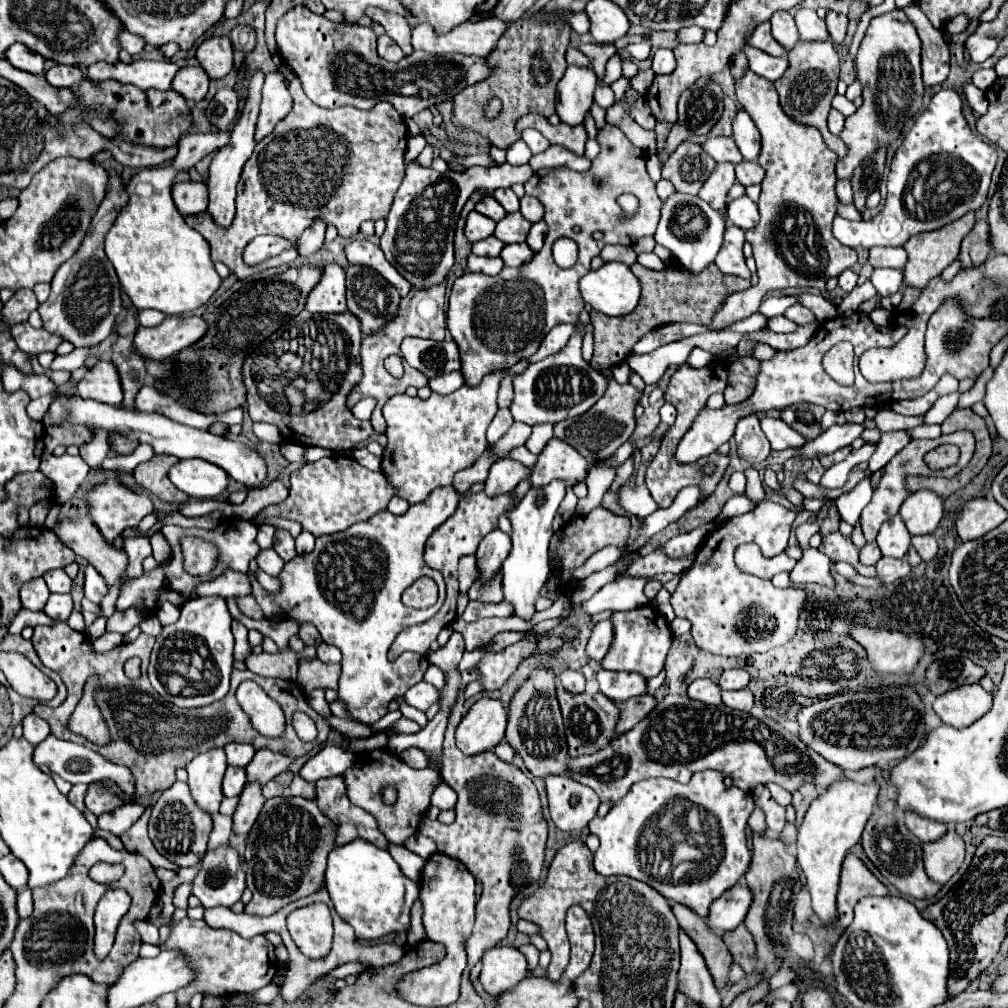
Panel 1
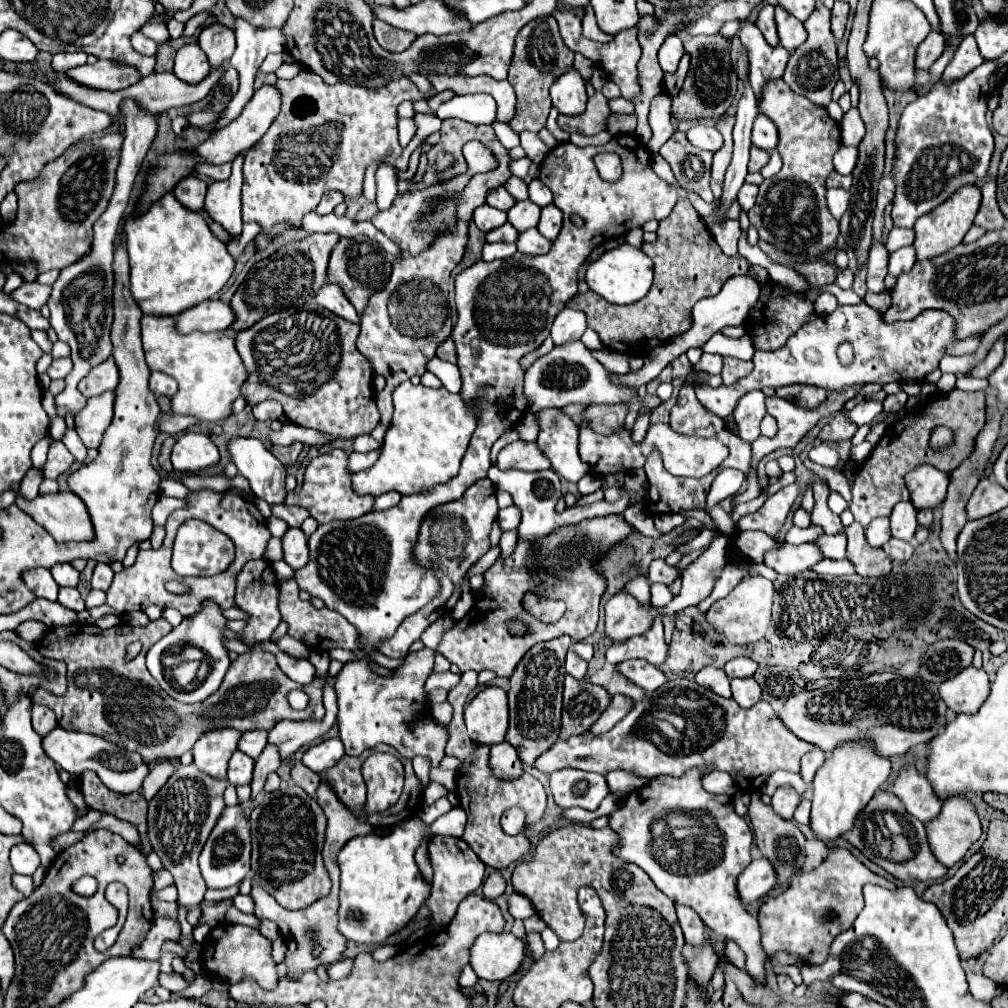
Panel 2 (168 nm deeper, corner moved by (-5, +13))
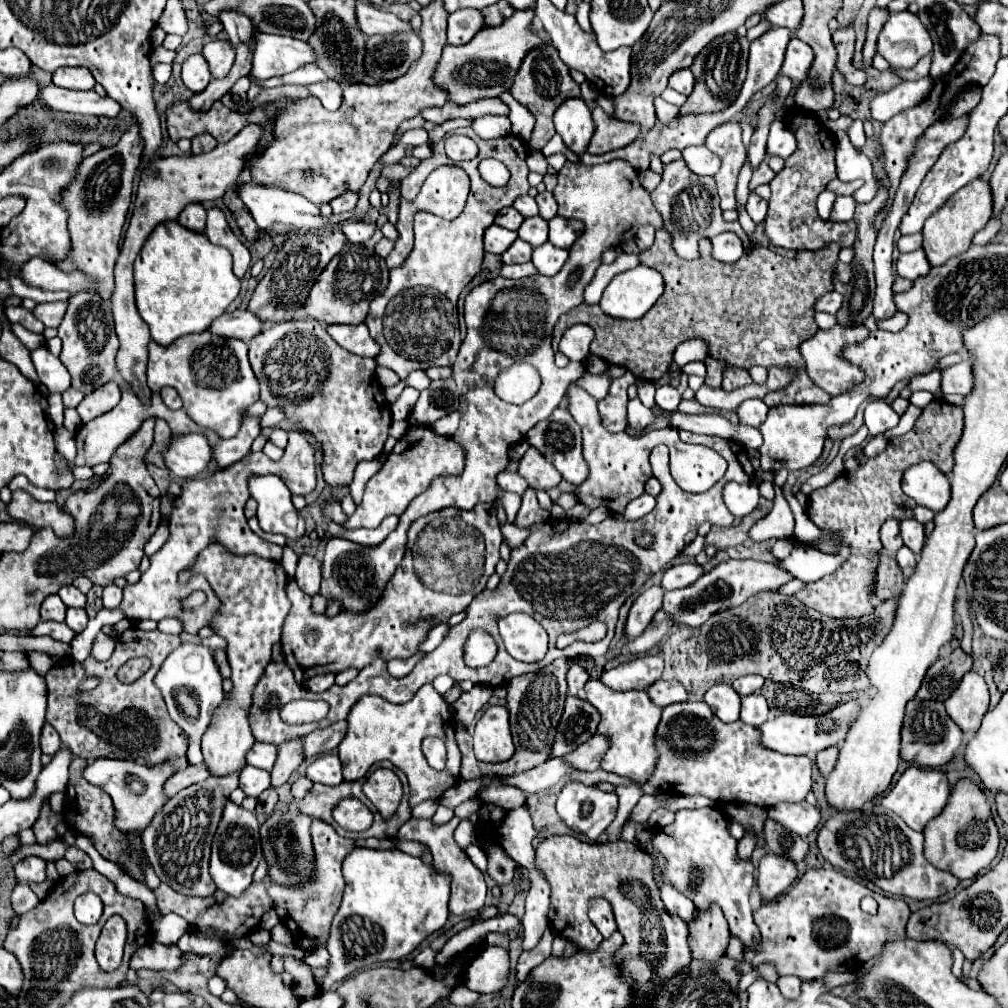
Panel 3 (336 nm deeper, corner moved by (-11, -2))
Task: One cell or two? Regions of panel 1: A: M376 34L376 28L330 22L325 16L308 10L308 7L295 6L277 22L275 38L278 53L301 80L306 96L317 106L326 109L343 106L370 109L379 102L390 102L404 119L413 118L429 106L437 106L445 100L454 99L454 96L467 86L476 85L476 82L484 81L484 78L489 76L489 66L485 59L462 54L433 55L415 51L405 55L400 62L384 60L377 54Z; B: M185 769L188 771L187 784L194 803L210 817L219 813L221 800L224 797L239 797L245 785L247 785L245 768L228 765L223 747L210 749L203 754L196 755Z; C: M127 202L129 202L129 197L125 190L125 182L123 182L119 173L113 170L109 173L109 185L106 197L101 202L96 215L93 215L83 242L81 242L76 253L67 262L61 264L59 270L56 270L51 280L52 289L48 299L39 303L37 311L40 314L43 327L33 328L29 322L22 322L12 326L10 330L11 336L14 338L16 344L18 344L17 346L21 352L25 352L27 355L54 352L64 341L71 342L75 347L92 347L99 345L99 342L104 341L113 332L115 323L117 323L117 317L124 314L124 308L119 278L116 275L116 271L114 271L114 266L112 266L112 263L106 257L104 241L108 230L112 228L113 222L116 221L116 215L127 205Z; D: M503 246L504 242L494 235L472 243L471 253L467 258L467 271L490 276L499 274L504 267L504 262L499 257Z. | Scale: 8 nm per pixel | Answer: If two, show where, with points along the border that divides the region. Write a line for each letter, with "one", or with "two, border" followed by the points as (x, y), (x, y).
A: one
B: two, border (228, 765), (221, 781), (221, 789), (225, 796)
C: two, border (43, 327), (53, 333), (57, 333), (65, 340)
D: two, border (471, 253), (485, 255), (498, 257)

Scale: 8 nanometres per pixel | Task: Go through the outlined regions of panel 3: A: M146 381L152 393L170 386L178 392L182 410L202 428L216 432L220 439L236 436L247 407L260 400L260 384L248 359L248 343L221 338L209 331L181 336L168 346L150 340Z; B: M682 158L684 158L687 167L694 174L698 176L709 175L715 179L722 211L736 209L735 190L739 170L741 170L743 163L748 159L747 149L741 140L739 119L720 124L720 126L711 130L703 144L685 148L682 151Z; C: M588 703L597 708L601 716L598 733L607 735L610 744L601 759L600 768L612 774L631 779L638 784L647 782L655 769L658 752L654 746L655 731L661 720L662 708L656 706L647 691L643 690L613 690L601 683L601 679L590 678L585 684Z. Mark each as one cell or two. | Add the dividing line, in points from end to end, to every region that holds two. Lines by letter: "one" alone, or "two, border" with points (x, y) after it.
A: one
B: two, border (703, 143), (721, 161), (720, 167), (712, 177)
C: one

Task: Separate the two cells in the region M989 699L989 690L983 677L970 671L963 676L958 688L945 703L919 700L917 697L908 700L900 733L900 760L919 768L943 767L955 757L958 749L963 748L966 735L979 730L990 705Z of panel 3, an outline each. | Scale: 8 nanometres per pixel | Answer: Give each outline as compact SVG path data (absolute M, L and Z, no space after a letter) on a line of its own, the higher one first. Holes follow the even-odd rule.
M970 671L944 706L951 720L965 735L976 733L989 708L989 690L982 676Z
M917 697L907 701L900 733L900 760L919 768L940 769L955 757L958 749L963 748L965 740L965 733L951 720L943 702Z

